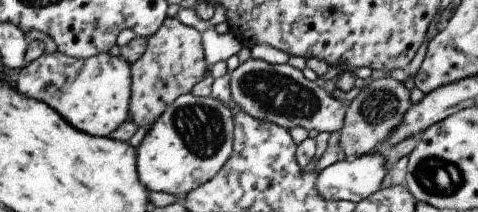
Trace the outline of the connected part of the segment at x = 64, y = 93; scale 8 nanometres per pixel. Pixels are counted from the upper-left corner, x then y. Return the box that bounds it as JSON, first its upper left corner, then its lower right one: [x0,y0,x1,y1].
[16,51,132,137]

